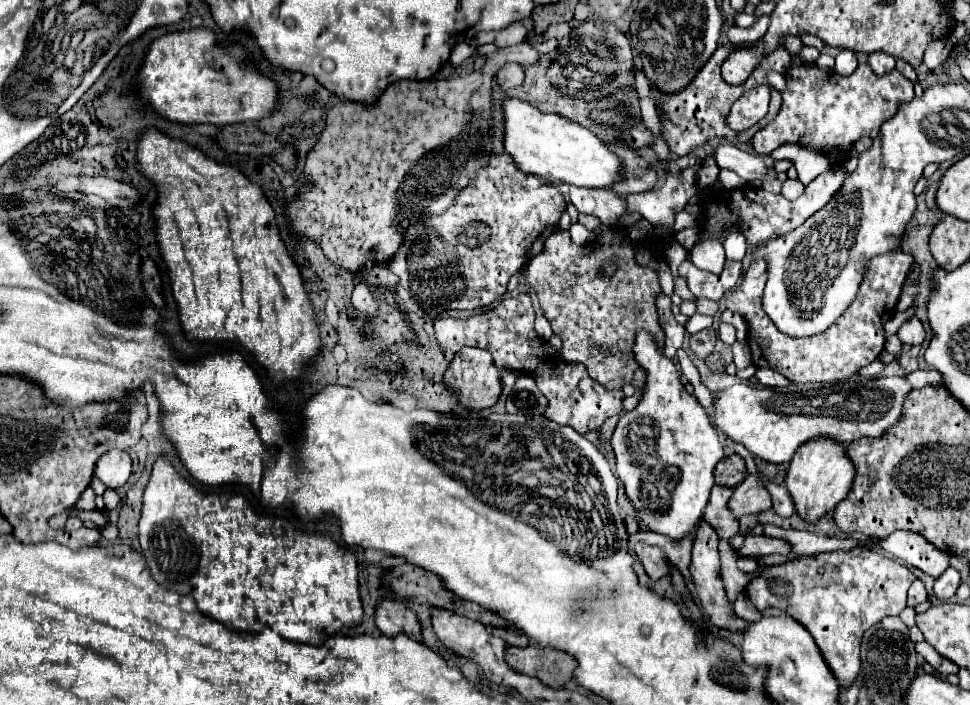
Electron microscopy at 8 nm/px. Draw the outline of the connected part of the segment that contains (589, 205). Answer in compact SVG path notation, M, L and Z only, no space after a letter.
M571 185L570 202L580 213L593 215L607 226L616 224L627 212L627 203L610 189L590 189Z

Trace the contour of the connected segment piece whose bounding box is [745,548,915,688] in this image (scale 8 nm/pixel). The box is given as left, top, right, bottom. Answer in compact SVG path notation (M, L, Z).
M853 548L849 552L825 552L815 558L797 558L779 566L767 566L761 576L749 582L745 592L759 610L775 606L799 620L819 644L841 688L847 688L861 668L859 650L863 632L907 606L907 590L913 580L915 576L905 564L867 548Z

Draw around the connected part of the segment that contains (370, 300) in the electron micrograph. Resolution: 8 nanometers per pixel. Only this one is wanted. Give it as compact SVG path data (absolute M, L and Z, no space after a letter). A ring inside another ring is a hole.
M359 280L355 282L355 290L353 290L353 298L351 298L353 306L363 312L365 316L373 316L377 312L377 300L375 300L375 294L369 290L367 282L365 280Z

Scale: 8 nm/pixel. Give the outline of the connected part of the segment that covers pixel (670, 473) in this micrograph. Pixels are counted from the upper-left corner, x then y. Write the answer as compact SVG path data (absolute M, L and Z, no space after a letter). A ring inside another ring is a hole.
M639 332L633 354L647 372L647 384L645 384L645 394L639 400L639 406L621 416L611 438L611 446L617 458L617 476L623 480L625 492L629 500L635 504L635 508L639 512L647 510L647 528L679 540L685 534L689 534L703 516L709 492L715 484L713 470L717 462L723 458L723 446L719 440L719 432L715 432L705 408L697 402L695 396L691 396L683 388L679 380L681 372L677 372L673 360L665 358L655 348L655 340L651 334Z

